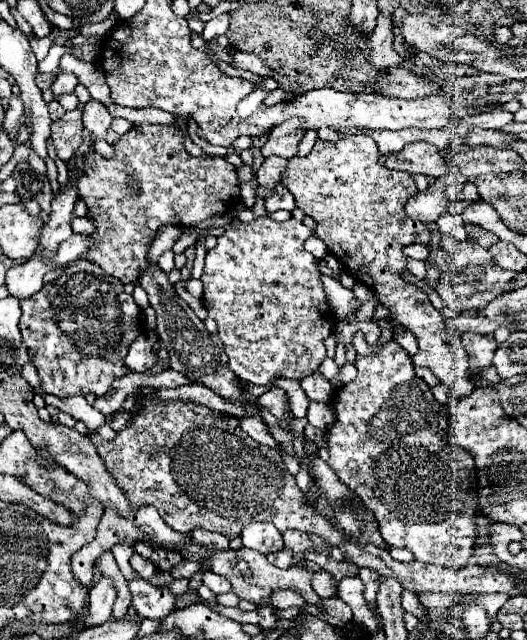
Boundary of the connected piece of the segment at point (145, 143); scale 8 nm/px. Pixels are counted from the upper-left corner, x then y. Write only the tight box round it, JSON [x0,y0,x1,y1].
[68,123,238,285]

